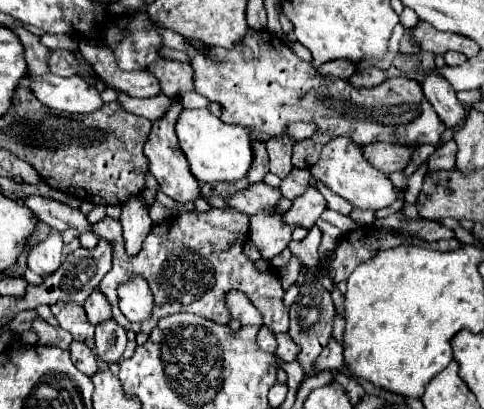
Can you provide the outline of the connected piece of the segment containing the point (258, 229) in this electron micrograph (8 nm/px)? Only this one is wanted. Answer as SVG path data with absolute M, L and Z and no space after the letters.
M259 212L251 216L249 222L249 238L259 248L261 258L269 262L273 256L281 254L289 242L293 226L281 222L281 216L269 216L269 212Z

